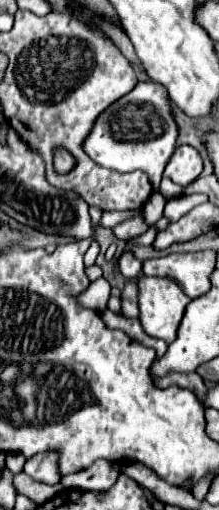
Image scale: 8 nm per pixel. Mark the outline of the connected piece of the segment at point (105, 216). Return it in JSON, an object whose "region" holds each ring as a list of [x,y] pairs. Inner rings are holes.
{"region":[[[143,207],[132,210],[132,211],[107,211],[103,212],[102,217],[100,219],[99,225],[105,228],[113,228],[117,224],[121,223],[121,221],[125,221],[125,219],[129,219],[135,215],[142,213]]]}

